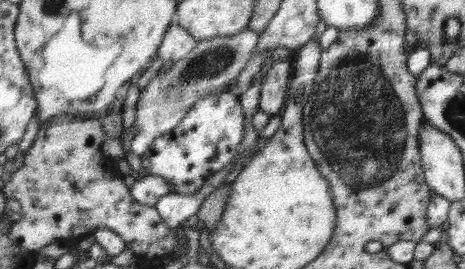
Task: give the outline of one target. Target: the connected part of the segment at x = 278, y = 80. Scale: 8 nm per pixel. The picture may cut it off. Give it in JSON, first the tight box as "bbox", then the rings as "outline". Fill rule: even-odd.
{"bbox":[258,59,291,117],"outline":[[[287,59],[274,60],[262,81],[258,101],[259,110],[266,112],[271,117],[279,114],[283,103],[286,103],[285,97],[288,97],[289,77],[291,77],[291,65],[287,63]]]}

